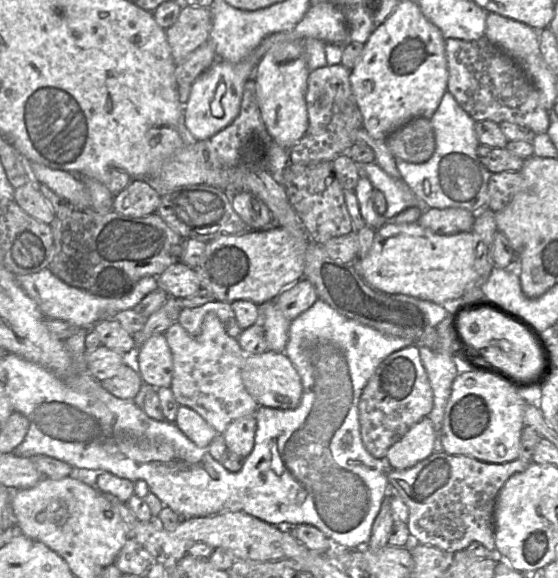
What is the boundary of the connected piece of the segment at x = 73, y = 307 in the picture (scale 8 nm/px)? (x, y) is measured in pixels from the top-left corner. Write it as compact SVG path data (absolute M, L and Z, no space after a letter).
M48 267L36 273L17 275L16 280L26 294L36 302L45 318L67 321L80 328L92 328L99 321L113 320L117 313L133 309L147 294L158 288L156 277L146 276L126 295L120 298L103 298L66 284Z

